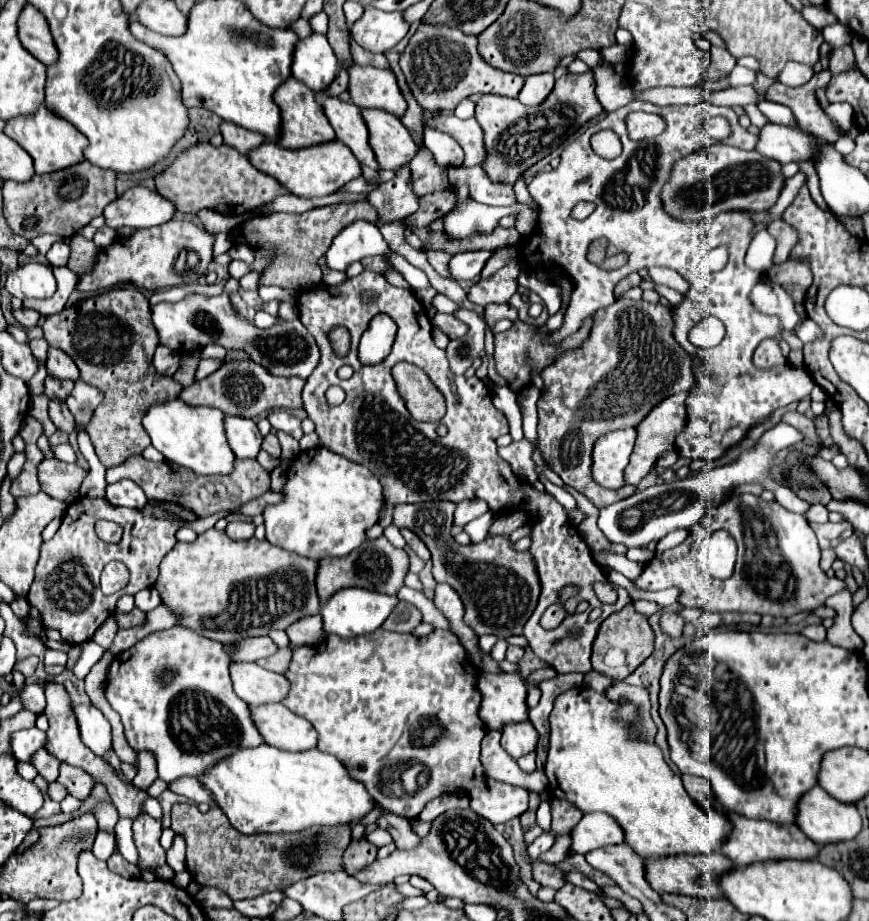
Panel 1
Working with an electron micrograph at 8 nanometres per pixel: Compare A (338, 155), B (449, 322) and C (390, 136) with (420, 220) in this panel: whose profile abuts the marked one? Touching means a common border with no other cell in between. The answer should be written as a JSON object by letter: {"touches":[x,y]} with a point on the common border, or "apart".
{"A":"apart","B":"apart","C":"apart"}

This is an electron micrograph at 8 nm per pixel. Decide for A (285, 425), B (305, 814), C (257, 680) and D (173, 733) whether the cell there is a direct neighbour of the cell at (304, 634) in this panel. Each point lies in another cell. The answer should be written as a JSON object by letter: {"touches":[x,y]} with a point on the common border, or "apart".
{"A":"apart","B":"apart","C":"apart","D":"apart"}

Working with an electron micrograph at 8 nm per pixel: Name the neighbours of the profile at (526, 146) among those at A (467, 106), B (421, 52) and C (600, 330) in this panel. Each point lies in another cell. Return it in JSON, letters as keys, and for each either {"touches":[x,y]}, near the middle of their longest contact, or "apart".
{"A":{"touches":[475,109]},"B":{"touches":[498,94]},"C":"apart"}

